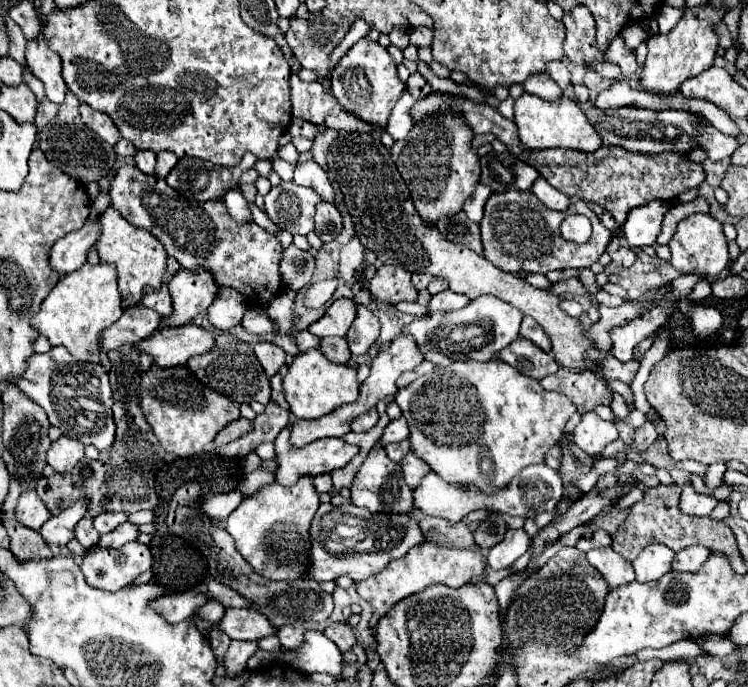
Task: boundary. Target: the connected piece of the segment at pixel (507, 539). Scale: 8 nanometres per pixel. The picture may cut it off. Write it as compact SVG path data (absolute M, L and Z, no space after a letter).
M507 529L503 541L489 549L489 567L499 571L513 565L527 551L527 543L529 539L523 529Z

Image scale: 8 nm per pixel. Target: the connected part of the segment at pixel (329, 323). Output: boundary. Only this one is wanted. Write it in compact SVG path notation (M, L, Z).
M337 299L327 307L325 315L319 321L309 325L309 331L317 337L331 337L331 335L345 337L347 329L353 323L353 317L355 317L355 303L351 299Z

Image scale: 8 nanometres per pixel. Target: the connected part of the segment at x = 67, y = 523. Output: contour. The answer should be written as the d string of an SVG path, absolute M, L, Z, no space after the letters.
M79 499L77 503L67 507L63 513L51 517L39 531L41 537L45 539L45 543L59 545L59 547L67 545L75 537L75 525L83 519L85 507L87 507L87 501Z

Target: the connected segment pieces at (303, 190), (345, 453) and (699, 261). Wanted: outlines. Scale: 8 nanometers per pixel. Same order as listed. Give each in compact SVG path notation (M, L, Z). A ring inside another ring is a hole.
M279 183L265 195L265 211L277 227L289 233L307 235L313 231L313 213L321 201L323 199L317 197L315 189Z
M283 429L275 439L275 461L277 461L275 481L285 485L285 487L291 487L305 475L315 477L321 473L333 473L335 469L345 467L357 453L359 453L357 445L343 443L341 439L317 439L305 447L295 447L289 441L289 429Z
M691 215L677 225L675 235L669 241L671 249L671 265L681 273L697 273L717 277L729 265L729 251L727 251L727 237L723 227L711 215Z

